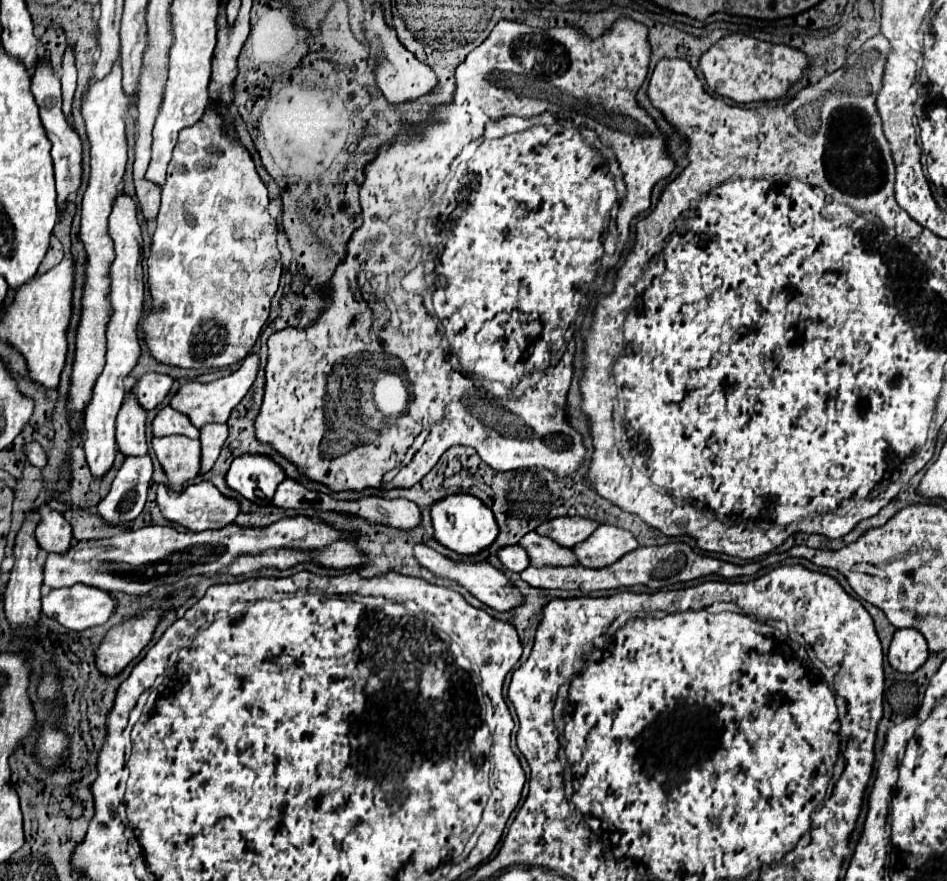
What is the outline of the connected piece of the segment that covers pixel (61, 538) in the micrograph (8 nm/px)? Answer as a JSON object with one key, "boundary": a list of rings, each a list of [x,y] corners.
{"boundary":[[[48,504],[36,506],[40,522],[36,526],[36,540],[46,552],[66,552],[72,544],[72,526],[62,516],[62,512],[50,508]]]}

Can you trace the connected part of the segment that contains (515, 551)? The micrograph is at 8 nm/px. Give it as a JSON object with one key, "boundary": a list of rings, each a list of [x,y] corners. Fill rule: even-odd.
{"boundary":[[[520,546],[500,548],[498,558],[504,564],[504,568],[508,568],[512,572],[520,572],[520,570],[524,570],[524,566],[528,566],[528,556],[524,554],[524,550]]]}

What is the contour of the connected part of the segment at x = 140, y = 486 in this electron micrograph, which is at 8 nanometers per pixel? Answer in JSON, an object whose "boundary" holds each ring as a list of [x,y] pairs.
{"boundary":[[[128,456],[112,482],[112,490],[98,504],[100,516],[108,524],[124,524],[134,520],[146,504],[150,478],[152,478],[150,456],[144,458]]]}

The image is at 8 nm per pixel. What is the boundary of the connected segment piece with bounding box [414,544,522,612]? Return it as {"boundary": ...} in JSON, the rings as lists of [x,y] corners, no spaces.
{"boundary":[[[416,544],[414,546],[414,558],[424,566],[428,568],[434,576],[438,578],[448,578],[452,582],[458,582],[460,586],[464,586],[470,594],[474,594],[480,602],[484,602],[486,606],[498,610],[498,612],[504,612],[504,610],[510,610],[514,606],[518,606],[522,602],[520,598],[520,592],[510,584],[510,580],[504,576],[502,570],[496,570],[492,564],[488,562],[458,562],[458,560],[452,560],[440,552],[436,552],[434,548],[426,546],[426,544]]]}

